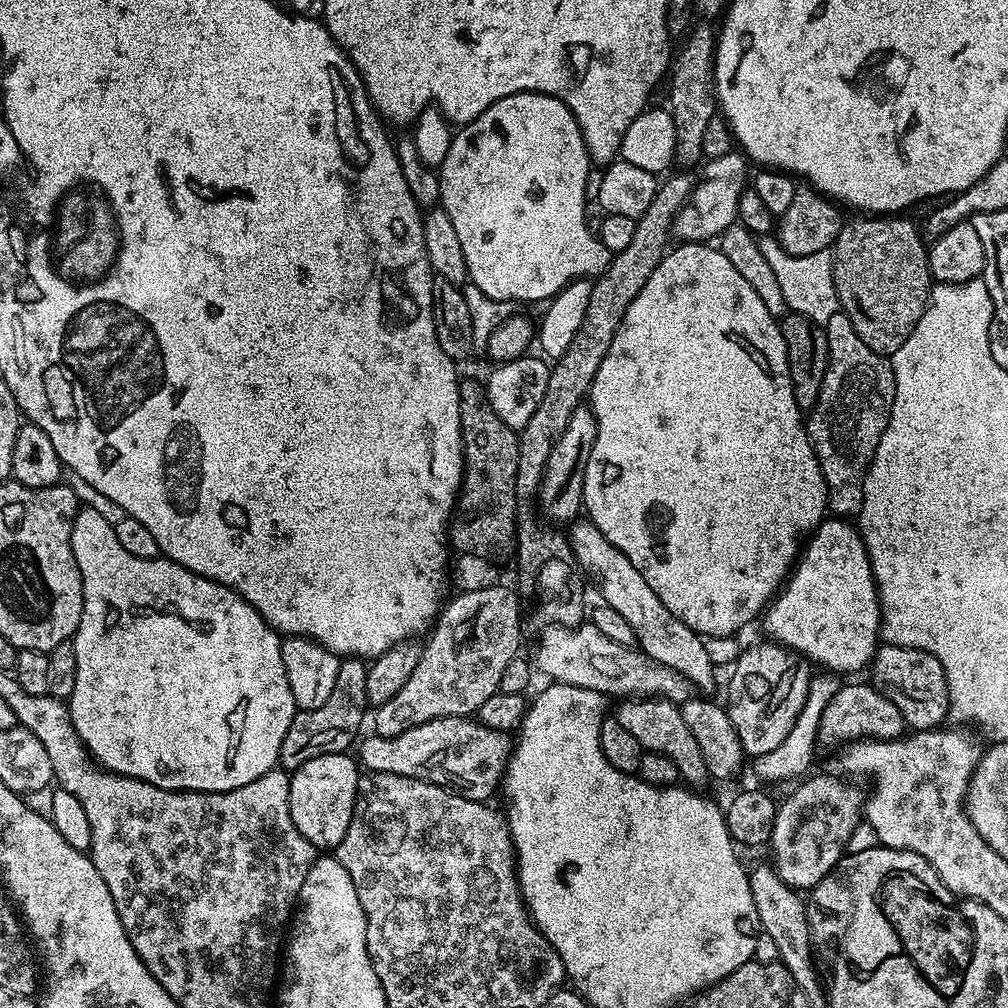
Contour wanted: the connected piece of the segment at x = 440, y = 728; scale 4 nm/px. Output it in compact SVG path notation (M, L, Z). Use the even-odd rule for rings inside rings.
M443 716L430 722L422 722L422 726L414 726L410 730L402 730L397 736L365 735L359 741L360 756L358 764L365 773L398 774L415 780L425 780L443 788L451 788L460 796L481 802L491 801L501 787L504 772L508 769L508 759L512 756L514 740L508 732L499 732L488 725L481 724L472 716Z

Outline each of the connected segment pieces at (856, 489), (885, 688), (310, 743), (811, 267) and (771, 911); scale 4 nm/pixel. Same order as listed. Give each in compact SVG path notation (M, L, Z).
M852 352L852 356L864 356L864 360L836 364L832 372L826 370L822 386L824 404L816 404L811 409L806 424L812 449L816 452L828 487L827 511L836 518L860 515L864 479L888 425L896 393L889 357L879 356L877 352L873 356L868 356L868 352Z
M881 643L876 656L871 662L870 683L877 688L894 706L898 706L898 714L902 714L905 725L912 730L936 730L941 727L948 715L948 687L946 674L942 670L942 662L934 658L926 650L894 646Z
M360 658L341 659L338 666L338 678L334 681L334 694L318 706L318 710L297 711L294 722L290 722L290 730L286 730L286 738L282 738L279 767L294 770L302 766L302 762L310 762L310 758L318 758L318 754L334 754L348 752L357 743L361 735L360 727L364 724L364 708L369 707L366 698L366 676L368 664Z
M775 235L761 236L758 238L758 242L759 249L765 255L778 281L778 286L781 287L782 294L785 295L789 311L795 315L802 315L821 326L827 324L833 314L841 309L837 288L834 286L831 249L819 251L817 254L796 256L789 254L782 247Z
M764 862L756 869L748 872L750 894L754 898L754 910L760 919L763 932L770 934L770 938L778 945L778 954L785 968L790 970L794 982L798 982L805 994L812 1001L819 1001L822 996L822 984L816 981L817 969L814 967L812 941L808 939L808 909L801 895L778 878L771 863Z

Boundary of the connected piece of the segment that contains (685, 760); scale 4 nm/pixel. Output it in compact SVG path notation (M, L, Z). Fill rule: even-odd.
M628 698L621 704L624 705L614 712L614 718L622 722L622 727L629 734L638 738L643 748L672 759L680 771L680 780L685 785L700 786L696 784L709 783L706 758L702 758L702 750L694 734L690 734L690 726L686 726L686 718L682 718L679 704L659 698Z

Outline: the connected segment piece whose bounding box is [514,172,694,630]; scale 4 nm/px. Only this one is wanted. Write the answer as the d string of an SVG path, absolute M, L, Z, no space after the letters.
M684 172L674 173L665 184L663 181L657 187L650 206L636 221L634 239L630 241L630 246L615 253L609 259L609 268L595 277L590 290L590 302L586 306L586 318L582 318L582 326L578 334L574 334L566 354L562 354L551 365L546 394L542 394L538 410L534 410L534 414L530 414L530 422L519 429L514 557L516 556L516 568L520 573L517 574L515 583L518 585L521 605L527 606L527 623L529 620L536 630L553 626L575 628L586 620L586 577L580 563L576 561L576 555L572 553L571 539L565 533L563 536L559 527L541 519L537 509L533 507L540 494L546 462L550 462L550 450L554 450L554 442L562 438L570 423L570 414L574 414L574 410L578 410L578 406L585 403L586 397L591 393L598 366L602 366L602 358L606 358L606 350L610 350L610 342L614 342L614 334L618 334L618 326L622 326L622 318L630 302L638 298L642 286L646 286L650 274L654 274L654 270L669 251L668 239L671 241L674 236L672 224L682 206L687 204L693 187L693 177L688 177Z

